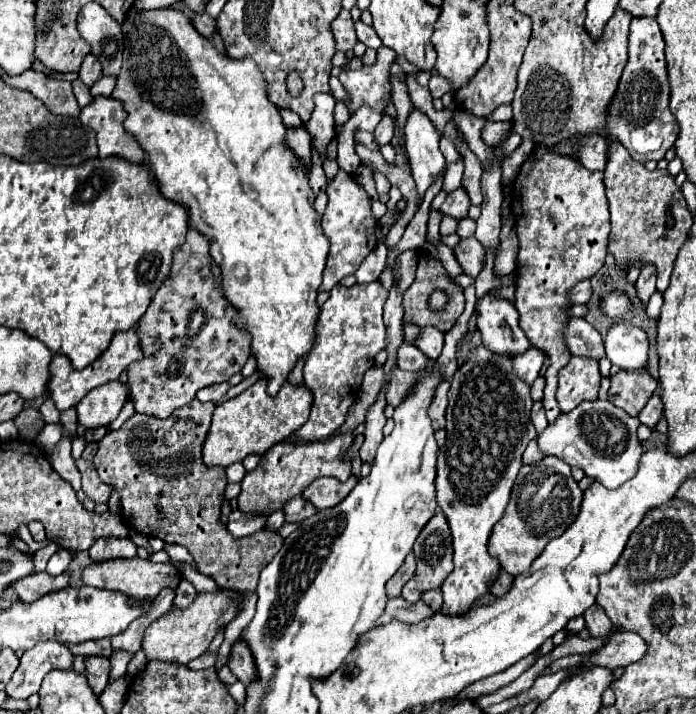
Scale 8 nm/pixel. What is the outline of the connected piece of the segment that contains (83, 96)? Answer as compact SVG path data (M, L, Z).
M77 79L77 81L73 81L73 89L75 89L75 97L77 97L77 101L79 101L79 107L81 107L81 109L93 103L93 97L91 97L91 93L89 93L89 87L85 87L79 79Z

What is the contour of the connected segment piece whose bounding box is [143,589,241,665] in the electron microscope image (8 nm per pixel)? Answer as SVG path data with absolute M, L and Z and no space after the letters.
M219 589L217 593L197 593L195 601L185 609L169 609L163 617L159 617L153 625L147 627L145 639L143 639L143 651L149 661L171 661L179 665L187 665L189 661L197 659L205 653L213 637L219 629L223 629L233 617L237 617L241 605L237 591L231 589Z

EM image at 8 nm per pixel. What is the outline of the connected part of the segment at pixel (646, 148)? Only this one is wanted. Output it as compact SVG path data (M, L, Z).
M635 17L631 21L629 61L619 81L617 95L609 105L607 127L613 135L617 135L619 143L625 143L625 149L633 155L633 159L641 163L649 159L661 161L679 135L677 119L669 111L669 81L663 47L663 35L653 17Z

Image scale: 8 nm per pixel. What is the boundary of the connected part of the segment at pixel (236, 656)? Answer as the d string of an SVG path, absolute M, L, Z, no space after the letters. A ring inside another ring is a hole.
M237 641L235 647L231 649L231 655L229 655L229 661L227 661L227 667L231 669L231 673L243 683L243 685L249 685L253 681L253 659L251 659L251 651L245 643Z

